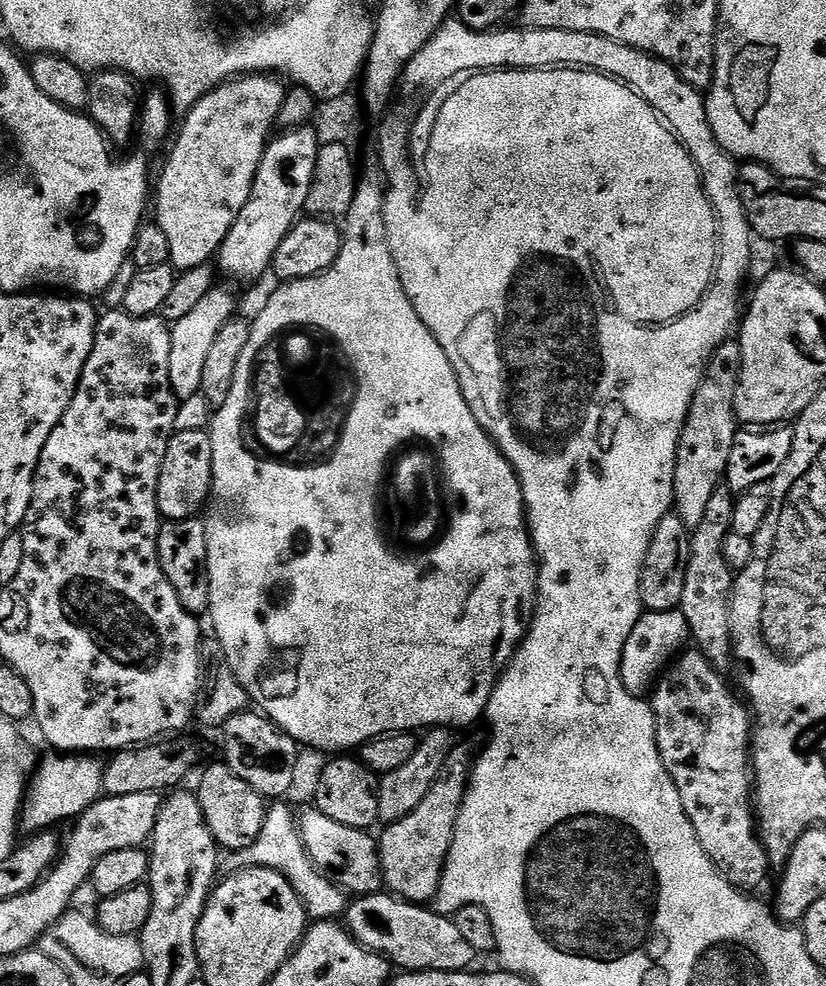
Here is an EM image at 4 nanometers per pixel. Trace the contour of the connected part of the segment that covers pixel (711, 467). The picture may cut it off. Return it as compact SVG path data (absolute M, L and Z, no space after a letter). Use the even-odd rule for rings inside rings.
M725 342L712 353L712 361L702 373L703 379L696 388L688 407L688 417L680 431L680 445L676 451L674 470L674 512L690 530L702 522L702 514L710 502L710 494L721 487L722 477L728 471L730 446L738 431L734 410L736 387L742 370L742 350L739 343Z

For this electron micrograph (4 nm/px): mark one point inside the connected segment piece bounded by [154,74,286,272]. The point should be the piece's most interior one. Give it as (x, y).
(207, 179)

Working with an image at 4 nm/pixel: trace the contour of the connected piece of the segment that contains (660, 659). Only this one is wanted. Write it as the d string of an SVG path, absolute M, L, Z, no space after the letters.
M679 609L641 613L639 622L635 624L626 646L623 647L620 659L620 677L627 692L634 697L645 699L655 689L656 681L683 649L682 644L688 642L689 638L688 623Z

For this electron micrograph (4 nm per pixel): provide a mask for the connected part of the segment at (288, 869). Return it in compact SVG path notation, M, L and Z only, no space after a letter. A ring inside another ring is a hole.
M284 802L273 804L276 805L273 808L271 805L264 813L262 834L258 834L256 841L248 848L237 852L228 852L220 861L219 871L231 874L240 872L244 868L269 868L282 874L282 878L286 878L286 882L290 882L290 886L294 886L298 898L304 903L305 912L313 921L336 920L343 917L344 913L348 911L349 893L338 887L328 877L323 876L315 862L308 856L300 837L297 813L295 811L292 813Z

